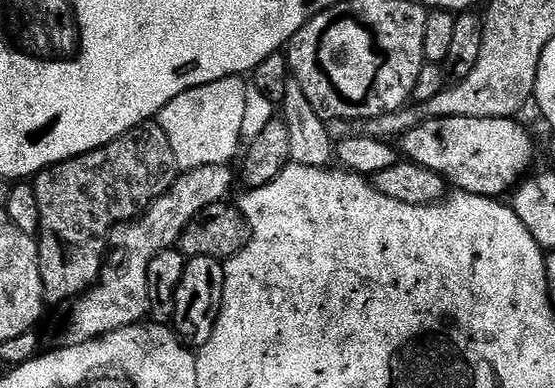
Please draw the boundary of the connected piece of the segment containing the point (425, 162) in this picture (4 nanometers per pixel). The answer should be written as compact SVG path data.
M431 117L420 120L416 129L403 134L401 153L406 160L415 161L441 175L448 186L456 190L499 199L510 194L532 168L535 141L530 131L515 117Z

